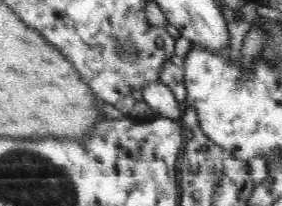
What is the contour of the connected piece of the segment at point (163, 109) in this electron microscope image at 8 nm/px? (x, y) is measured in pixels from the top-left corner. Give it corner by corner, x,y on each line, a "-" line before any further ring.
151,83
144,89
144,101
161,117
179,122
184,116
184,105
179,103
172,91
163,83

